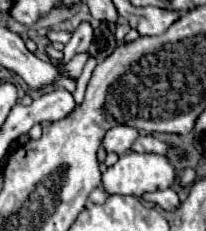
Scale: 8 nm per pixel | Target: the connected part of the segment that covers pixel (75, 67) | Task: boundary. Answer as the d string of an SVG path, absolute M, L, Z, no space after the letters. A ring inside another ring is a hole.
M83 52L83 54L77 54L69 64L65 64L65 66L61 66L61 70L65 70L69 76L73 76L73 78L79 78L79 74L81 74L81 68L83 68L83 64L87 62L87 54Z

